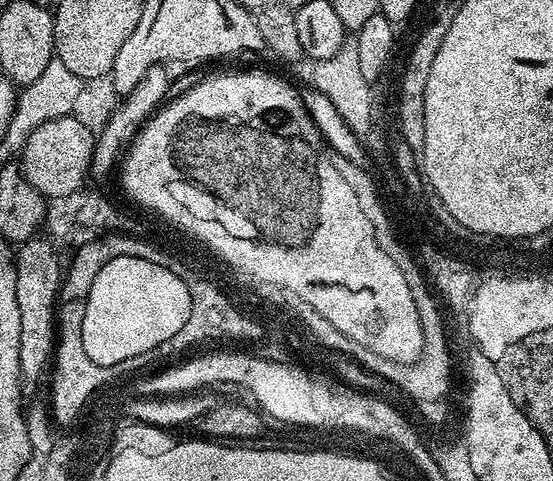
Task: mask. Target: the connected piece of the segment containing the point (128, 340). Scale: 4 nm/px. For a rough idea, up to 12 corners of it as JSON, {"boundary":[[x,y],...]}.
{"boundary":[[123,256],[95,280],[85,354],[110,366],[190,314],[172,271]]}

